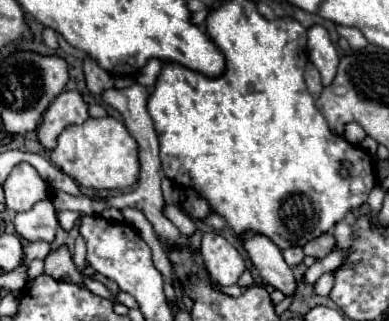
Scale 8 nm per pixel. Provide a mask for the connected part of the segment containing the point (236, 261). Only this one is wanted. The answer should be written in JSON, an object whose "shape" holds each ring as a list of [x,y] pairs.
{"shape":[[[215,231],[203,235],[199,251],[207,271],[211,273],[217,285],[233,285],[237,283],[239,275],[245,271],[245,261],[239,255],[239,251]]]}

